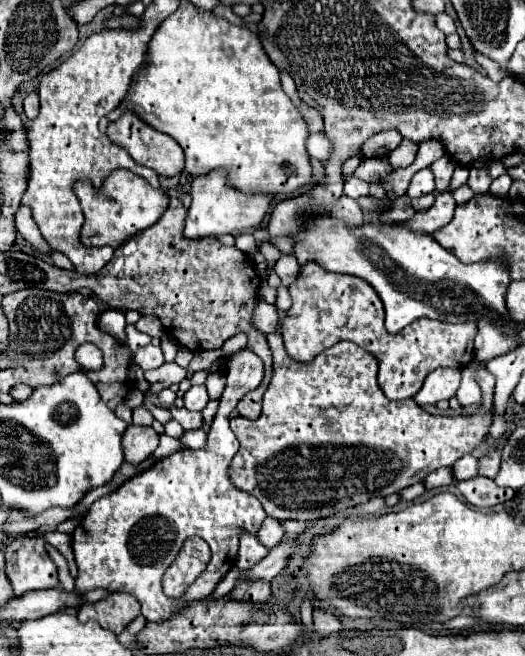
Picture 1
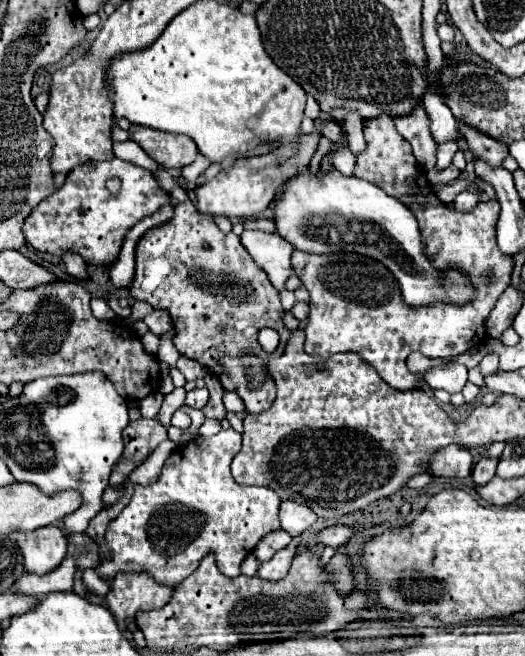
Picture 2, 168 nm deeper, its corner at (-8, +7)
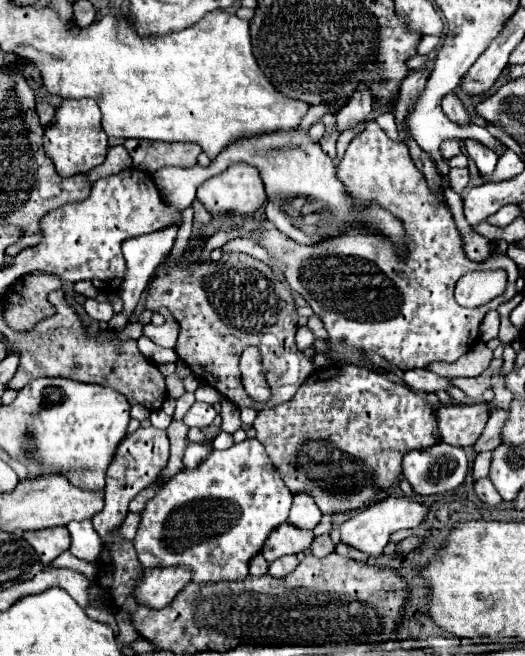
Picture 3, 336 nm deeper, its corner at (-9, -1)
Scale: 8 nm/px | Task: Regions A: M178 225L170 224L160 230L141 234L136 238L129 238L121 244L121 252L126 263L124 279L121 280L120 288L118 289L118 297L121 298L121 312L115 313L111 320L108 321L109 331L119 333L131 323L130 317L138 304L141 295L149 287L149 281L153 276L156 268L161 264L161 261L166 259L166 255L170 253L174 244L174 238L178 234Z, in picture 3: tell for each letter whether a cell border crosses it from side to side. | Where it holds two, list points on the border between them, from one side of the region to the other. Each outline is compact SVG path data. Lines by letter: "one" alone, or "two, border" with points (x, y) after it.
A: one

